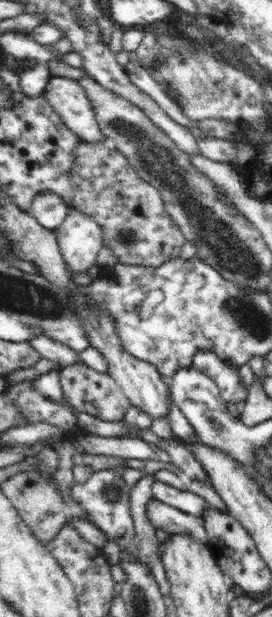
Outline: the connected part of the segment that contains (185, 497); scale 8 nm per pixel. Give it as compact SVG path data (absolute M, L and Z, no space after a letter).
M158 480L153 482L152 488L155 499L198 517L203 522L203 512L208 508L208 505L200 496L196 496L189 490L179 490Z

